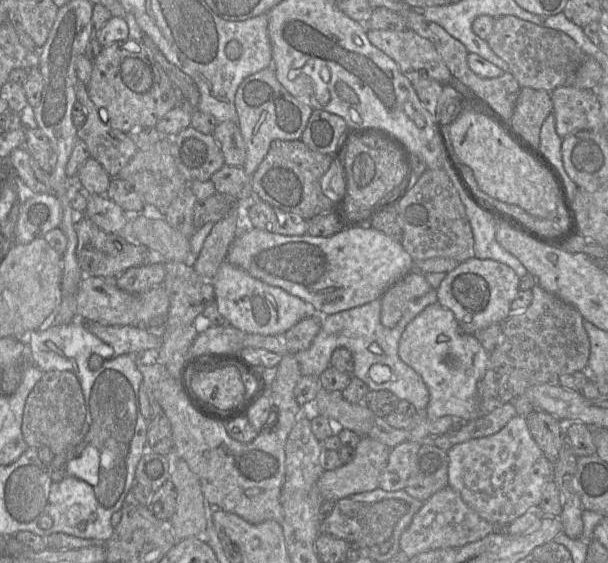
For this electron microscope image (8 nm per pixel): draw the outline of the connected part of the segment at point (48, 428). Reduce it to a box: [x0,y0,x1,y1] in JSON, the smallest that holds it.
[22,371,87,455]

